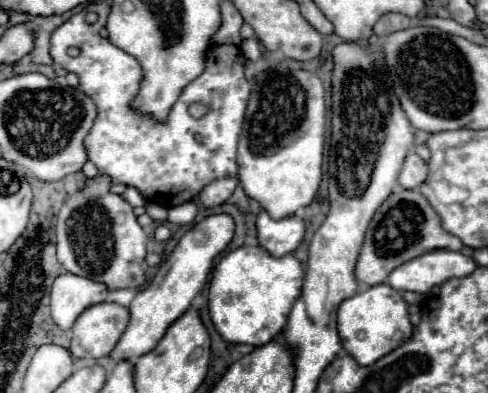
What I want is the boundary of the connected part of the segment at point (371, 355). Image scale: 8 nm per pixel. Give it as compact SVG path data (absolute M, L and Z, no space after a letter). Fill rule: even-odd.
M377 284L341 302L337 310L337 330L343 342L343 348L361 366L369 366L371 362L377 362L379 358L395 350L399 344L409 340L413 326L409 322L407 302L403 300L403 296L387 284Z

